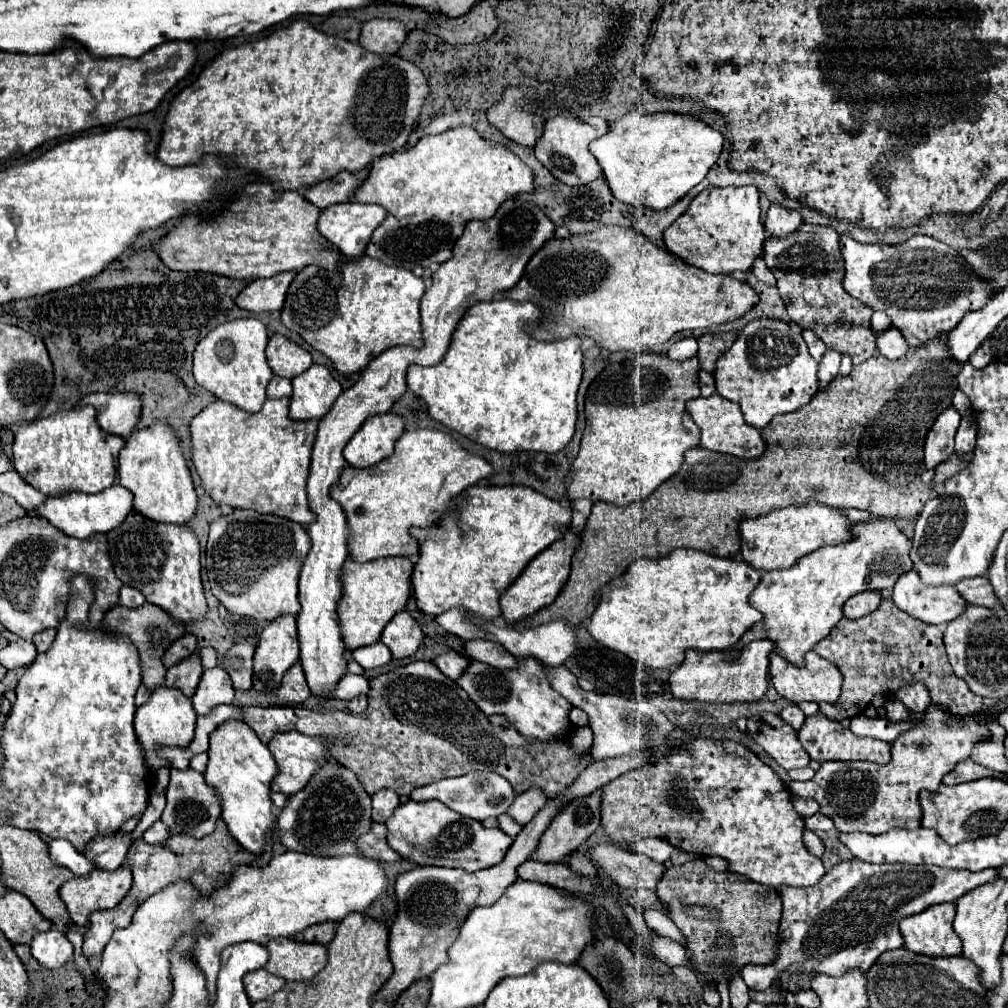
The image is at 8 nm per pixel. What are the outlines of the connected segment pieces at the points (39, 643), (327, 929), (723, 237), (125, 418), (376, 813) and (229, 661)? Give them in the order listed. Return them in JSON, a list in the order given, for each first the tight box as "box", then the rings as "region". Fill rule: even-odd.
[{"box":[34,628,56,652],"region":[[[48,628],[48,630],[44,630],[44,632],[38,632],[38,634],[34,636],[36,650],[38,650],[38,652],[46,652],[46,650],[52,646],[54,636],[56,636],[56,630],[54,630],[54,628]]]},{"box":[294,922,336,944],"region":[[[324,922],[324,924],[314,924],[310,928],[306,928],[304,932],[296,934],[294,940],[300,940],[300,942],[316,942],[316,944],[328,944],[332,940],[336,932],[336,924],[334,922]]]},{"box":[664,186,766,274],"region":[[[726,186],[706,188],[700,192],[688,210],[664,232],[666,250],[682,262],[712,274],[746,272],[754,260],[762,256],[766,230],[760,220],[758,188],[756,186]]]},{"box":[82,392,140,438],"region":[[[98,392],[82,398],[84,404],[92,404],[98,412],[98,424],[110,434],[128,438],[140,418],[140,398],[126,392]]]},{"box":[372,790,400,822],"region":[[[380,790],[372,796],[372,820],[374,822],[386,822],[388,814],[394,812],[394,808],[400,804],[398,794],[394,790]]]},{"box":[222,644,254,690],"region":[[[234,644],[222,660],[236,690],[252,688],[252,656],[254,656],[252,644]]]}]

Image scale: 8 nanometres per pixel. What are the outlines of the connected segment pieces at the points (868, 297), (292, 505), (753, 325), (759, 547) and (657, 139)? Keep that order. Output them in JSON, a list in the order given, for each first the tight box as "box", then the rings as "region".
[{"box":[840,236,994,348],"region":[[[840,236],[840,252],[844,258],[844,290],[852,296],[870,306],[872,310],[882,310],[890,316],[892,326],[896,326],[908,346],[918,348],[924,342],[946,334],[952,330],[968,312],[980,310],[994,294],[994,282],[988,278],[980,278],[972,272],[968,262],[948,244],[932,238],[932,236],[914,236],[902,244],[862,244],[850,236]]]},{"box":[190,398,318,526],"region":[[[288,398],[266,400],[258,412],[246,412],[230,402],[216,400],[208,404],[190,424],[192,434],[192,462],[202,478],[204,490],[216,504],[230,504],[232,508],[252,508],[264,514],[276,514],[294,520],[302,526],[314,522],[316,514],[308,506],[306,476],[310,468],[310,454],[318,430],[318,420],[292,420],[288,414]]]},{"box":[714,318,818,430],"region":[[[760,318],[748,322],[732,348],[718,358],[714,380],[716,392],[742,408],[744,422],[762,430],[776,414],[796,412],[814,398],[818,392],[816,370],[818,362],[808,354],[808,346],[798,330],[776,318]]]},{"box":[740,502,852,570],"region":[[[808,502],[804,506],[786,506],[772,510],[766,516],[744,518],[740,522],[740,536],[740,554],[750,566],[758,570],[782,570],[790,568],[796,564],[796,560],[818,548],[848,542],[852,538],[852,524],[840,508],[822,502]]]},{"box":[590,112,722,210],"region":[[[626,112],[614,124],[610,124],[608,134],[594,140],[590,144],[590,152],[598,158],[598,164],[608,180],[608,186],[616,200],[632,206],[648,206],[652,210],[664,210],[678,202],[690,188],[704,180],[706,172],[718,160],[722,152],[722,134],[704,124],[700,118],[682,116],[674,112],[658,112],[658,114],[642,114],[642,112]]]}]

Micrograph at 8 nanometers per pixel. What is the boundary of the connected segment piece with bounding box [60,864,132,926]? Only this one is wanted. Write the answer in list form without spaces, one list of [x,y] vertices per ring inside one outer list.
[[[120,866],[118,870],[114,872],[106,872],[106,870],[92,870],[84,876],[74,876],[72,880],[68,880],[66,884],[62,884],[60,888],[60,898],[64,900],[66,908],[68,908],[68,914],[70,914],[70,920],[76,924],[76,926],[88,926],[88,918],[92,912],[96,910],[110,910],[114,908],[124,896],[126,892],[130,890],[132,886],[132,872],[130,872],[130,866]]]

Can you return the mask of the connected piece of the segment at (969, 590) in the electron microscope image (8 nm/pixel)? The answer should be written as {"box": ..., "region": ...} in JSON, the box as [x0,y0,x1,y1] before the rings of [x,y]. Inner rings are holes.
{"box":[956,576,1000,608],"region":[[[986,576],[982,578],[968,578],[956,586],[956,590],[962,594],[962,598],[968,600],[968,604],[984,606],[984,608],[996,608],[1000,606],[1000,598],[996,598],[992,584]]]}

